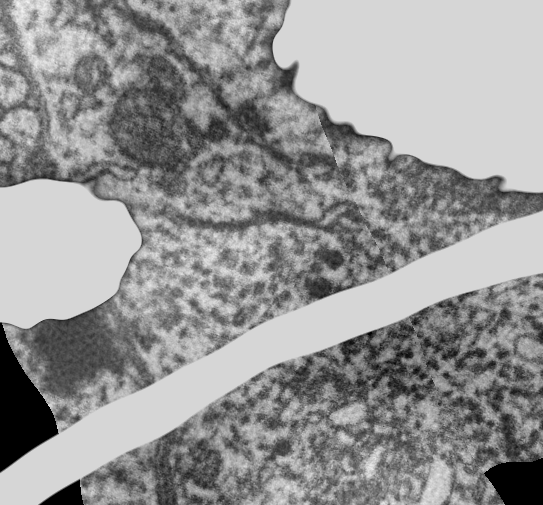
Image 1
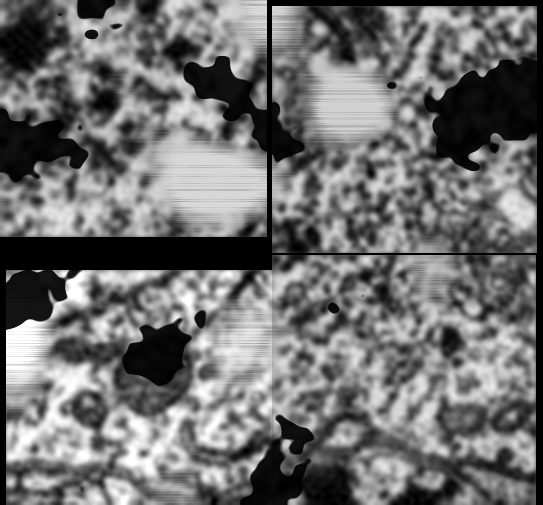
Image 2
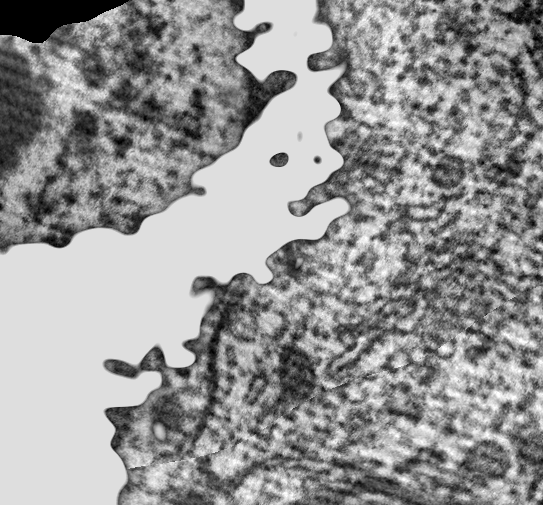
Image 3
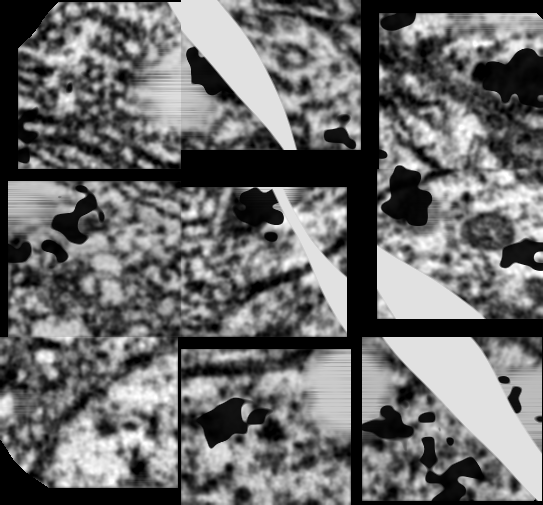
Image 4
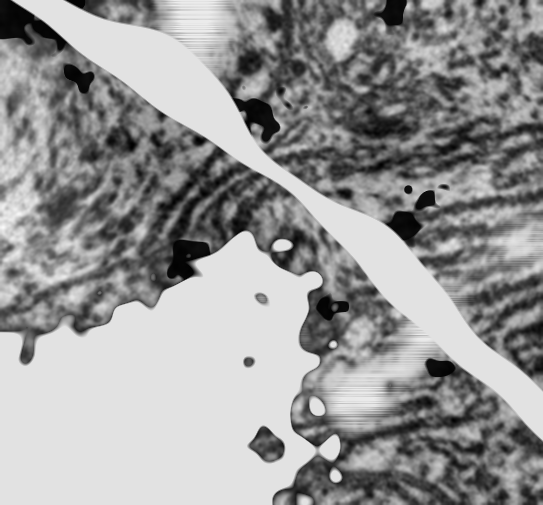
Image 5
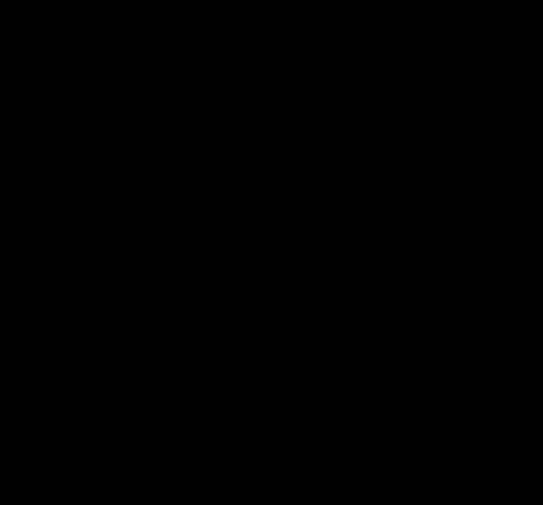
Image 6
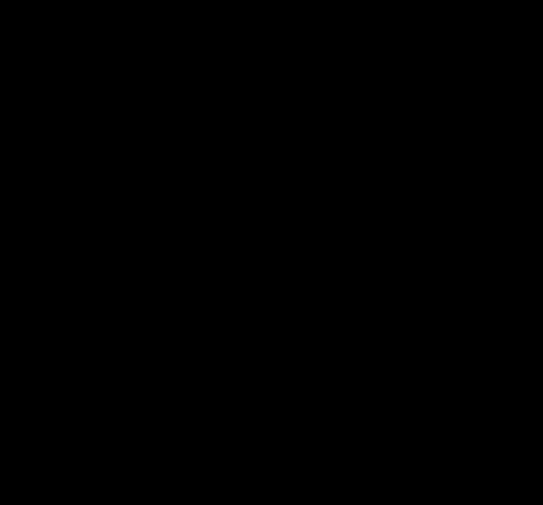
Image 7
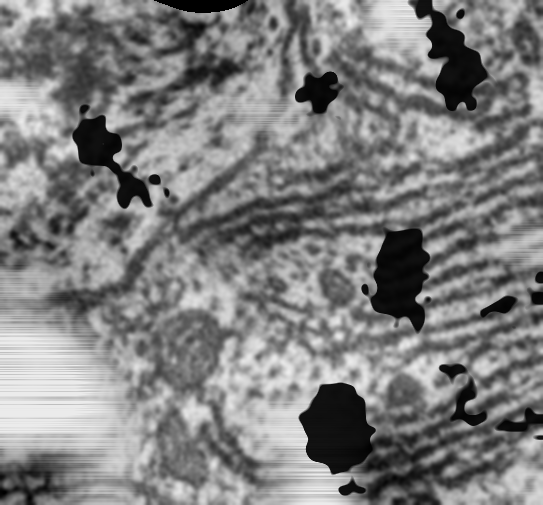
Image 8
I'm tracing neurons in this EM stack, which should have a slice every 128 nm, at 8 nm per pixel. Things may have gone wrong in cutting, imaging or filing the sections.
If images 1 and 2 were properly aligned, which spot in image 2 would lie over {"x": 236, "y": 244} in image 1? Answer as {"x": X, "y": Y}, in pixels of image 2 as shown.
{"x": 280, "y": 315}

